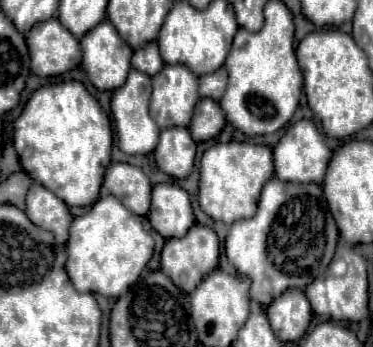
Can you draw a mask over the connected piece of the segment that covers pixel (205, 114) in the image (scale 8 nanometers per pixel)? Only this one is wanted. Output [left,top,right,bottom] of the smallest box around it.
[189,99,225,141]

